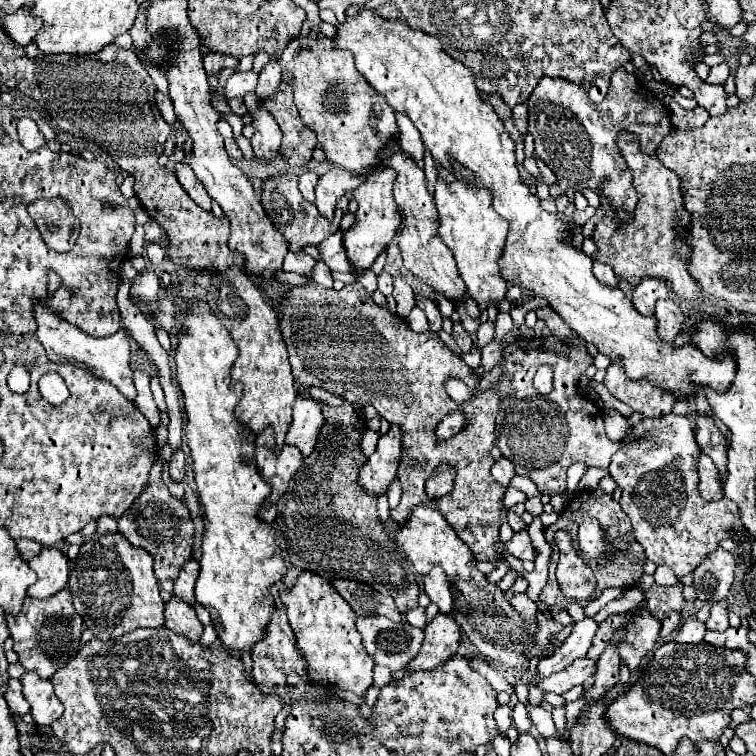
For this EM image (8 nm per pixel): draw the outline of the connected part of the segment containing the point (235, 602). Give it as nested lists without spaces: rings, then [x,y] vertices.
[[[194,301],[189,304],[185,313],[186,322],[178,333],[178,349],[176,349],[176,381],[184,395],[186,409],[186,439],[194,459],[194,475],[198,485],[198,497],[204,505],[204,537],[202,537],[202,559],[200,559],[200,575],[194,587],[196,601],[210,613],[218,639],[232,653],[250,653],[254,643],[258,643],[266,635],[266,625],[272,619],[274,599],[270,595],[270,587],[284,579],[286,565],[276,541],[276,533],[272,525],[266,525],[256,517],[264,499],[270,495],[268,483],[260,477],[254,459],[254,439],[242,423],[234,419],[234,407],[242,399],[242,385],[232,381],[230,371],[234,361],[238,359],[238,347],[226,327],[212,315],[212,309]]]

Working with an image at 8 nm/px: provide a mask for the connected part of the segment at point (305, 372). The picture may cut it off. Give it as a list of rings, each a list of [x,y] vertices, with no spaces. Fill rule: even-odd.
[[[260,281],[258,285],[272,303],[282,305],[276,307],[280,331],[288,347],[294,377],[300,385],[322,387],[336,395],[364,391],[364,403],[372,403],[386,421],[402,427],[398,479],[404,493],[400,505],[390,513],[392,521],[404,525],[410,519],[412,505],[428,505],[442,513],[476,559],[496,563],[498,559],[492,545],[498,541],[500,507],[506,489],[490,475],[494,463],[490,449],[494,445],[494,419],[500,401],[510,391],[508,379],[502,379],[496,389],[480,391],[474,371],[452,353],[436,333],[414,333],[404,319],[370,301],[358,281],[346,285],[342,291],[324,289],[318,283],[288,285],[280,281]],[[352,363],[364,363],[364,367]],[[360,369],[364,369],[364,377]],[[448,379],[460,379],[470,387],[472,397],[468,403],[460,405],[448,397],[444,389]],[[452,411],[464,411],[468,425],[458,435],[440,441],[436,437],[436,423]],[[440,463],[454,465],[454,489],[440,499],[428,499],[424,483]]]

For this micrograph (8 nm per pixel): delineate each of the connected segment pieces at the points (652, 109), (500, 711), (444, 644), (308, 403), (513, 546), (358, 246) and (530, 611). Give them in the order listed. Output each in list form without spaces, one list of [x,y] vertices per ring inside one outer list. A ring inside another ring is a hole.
[[[620,69],[611,78],[612,83],[602,103],[592,103],[588,99],[588,93],[582,87],[576,87],[576,83],[568,83],[564,79],[552,79],[552,77],[540,79],[540,83],[536,85],[536,89],[532,91],[528,99],[528,107],[530,107],[528,131],[534,137],[536,157],[542,159],[554,171],[562,191],[568,191],[568,189],[598,191],[600,189],[604,197],[610,199],[616,211],[632,213],[636,207],[636,191],[632,191],[632,173],[628,171],[628,165],[624,163],[624,157],[620,155],[620,149],[618,149],[618,135],[624,131],[634,133],[640,143],[640,149],[644,153],[654,153],[660,141],[672,131],[672,123],[670,123],[670,113],[664,107],[664,103],[644,85],[640,85],[634,73],[626,73],[626,69]]]
[[[500,705],[498,709],[496,709],[496,713],[494,713],[494,719],[496,719],[496,723],[498,723],[498,729],[500,729],[500,733],[504,735],[506,733],[506,729],[512,725],[512,717],[510,717],[510,705]]]
[[[436,615],[432,623],[424,629],[424,643],[418,655],[408,663],[406,671],[432,671],[438,663],[450,659],[458,649],[460,627],[454,621],[454,615]]]
[[[300,397],[294,401],[294,421],[288,429],[286,443],[300,449],[304,457],[310,455],[310,451],[318,443],[318,433],[324,427],[324,415],[312,397]]]
[[[528,531],[514,533],[512,539],[506,543],[506,551],[508,551],[508,555],[518,557],[518,559],[522,559],[522,561],[534,561],[534,557],[536,557],[536,551],[532,549]]]
[[[376,167],[374,173],[368,177],[366,183],[362,183],[358,189],[352,191],[354,201],[358,203],[358,211],[354,213],[356,219],[348,231],[344,231],[344,249],[352,263],[354,275],[362,275],[372,267],[376,257],[386,249],[386,245],[392,241],[392,237],[400,229],[400,213],[392,199],[392,183],[396,179],[396,171],[388,167]]]
[[[516,593],[510,603],[512,603],[514,609],[522,615],[522,619],[526,619],[526,621],[536,619],[536,603],[534,603],[526,593]]]

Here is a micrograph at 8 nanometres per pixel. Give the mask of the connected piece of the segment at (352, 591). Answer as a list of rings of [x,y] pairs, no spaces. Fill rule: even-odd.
[[[334,579],[332,585],[356,615],[384,615],[392,621],[400,621],[400,613],[392,597],[350,579]]]

